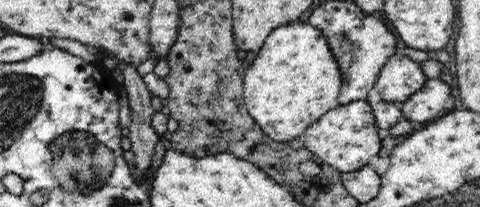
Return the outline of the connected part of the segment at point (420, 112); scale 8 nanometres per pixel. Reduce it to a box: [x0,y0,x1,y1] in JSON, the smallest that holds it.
[400,79,451,123]

